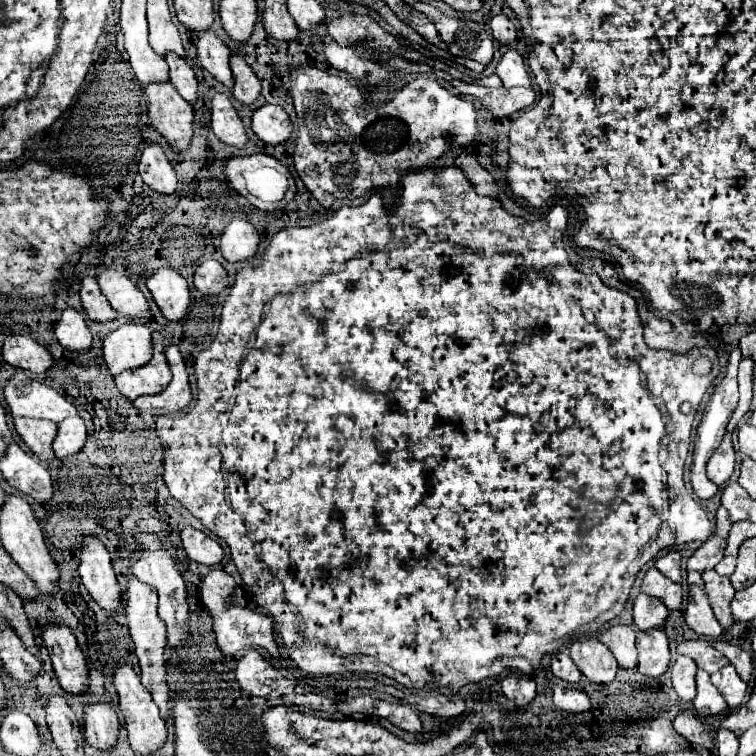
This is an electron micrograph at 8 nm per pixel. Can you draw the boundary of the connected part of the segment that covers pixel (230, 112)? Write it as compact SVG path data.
M215 92L211 98L211 128L215 136L225 144L239 148L247 144L247 134L241 118L237 116L231 100L219 92Z

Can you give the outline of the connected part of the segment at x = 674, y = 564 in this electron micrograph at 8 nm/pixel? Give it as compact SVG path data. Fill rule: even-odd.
M667 552L665 556L657 558L655 568L669 580L681 582L681 554L679 552Z

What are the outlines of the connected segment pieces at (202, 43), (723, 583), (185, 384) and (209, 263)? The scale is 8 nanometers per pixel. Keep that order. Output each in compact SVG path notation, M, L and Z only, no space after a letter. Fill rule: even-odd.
M205 30L199 34L197 58L199 58L201 66L207 72L211 72L219 82L223 82L227 88L233 88L233 74L229 68L229 56L231 56L231 50L213 30Z
M707 570L703 572L703 580L705 580L705 592L709 596L711 608L719 620L719 624L727 630L731 628L733 614L731 614L731 600L735 596L735 590L729 582L727 576L719 576L715 570Z
M173 344L167 346L165 356L167 356L173 378L167 384L167 388L163 392L159 392L157 396L139 396L133 404L141 410L161 408L167 412L177 412L177 410L183 410L185 406L189 406L189 402L191 402L191 388L189 388L189 380L187 380L185 362L183 362L177 346L173 346Z
M205 260L195 268L195 288L203 294L219 294L227 284L227 270L217 260Z

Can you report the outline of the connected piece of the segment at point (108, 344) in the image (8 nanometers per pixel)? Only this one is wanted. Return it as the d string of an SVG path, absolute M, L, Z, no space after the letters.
M125 322L103 340L103 358L109 372L117 376L123 370L143 366L151 358L151 330L145 324Z

